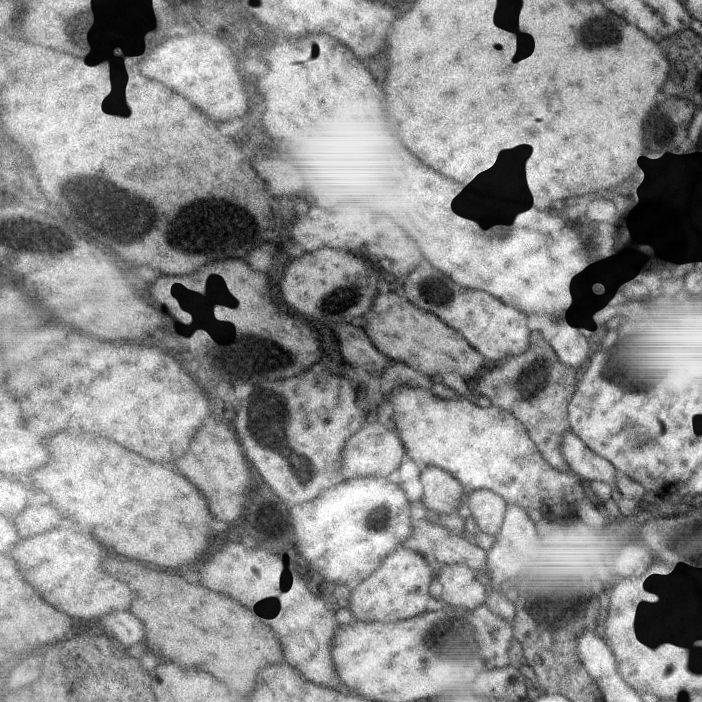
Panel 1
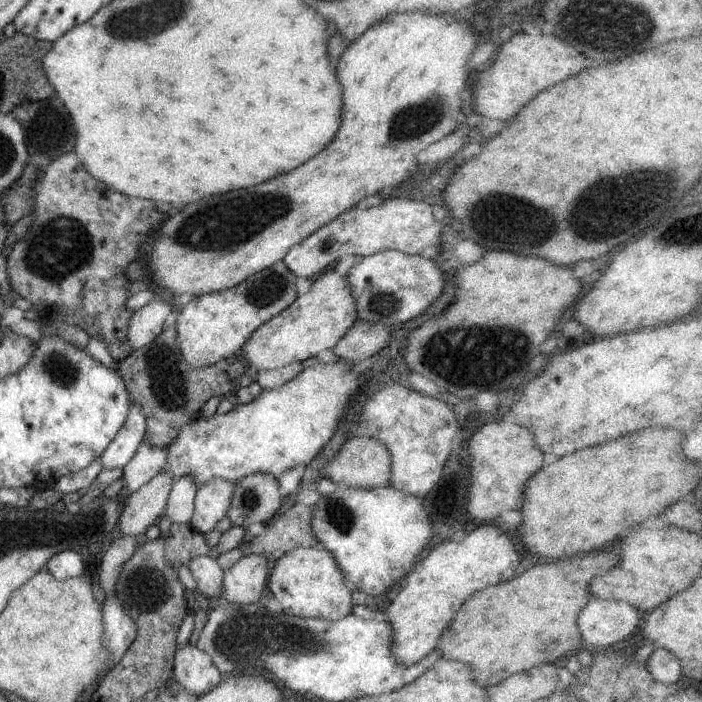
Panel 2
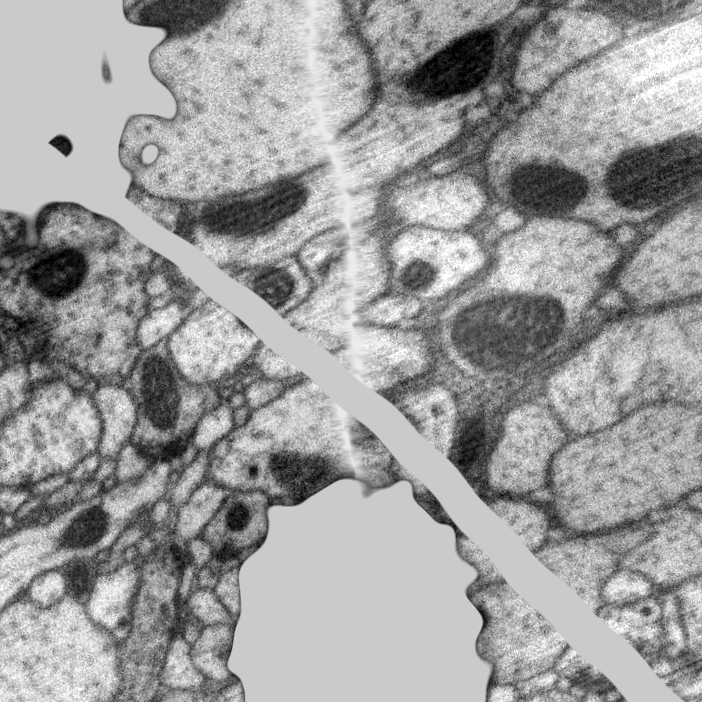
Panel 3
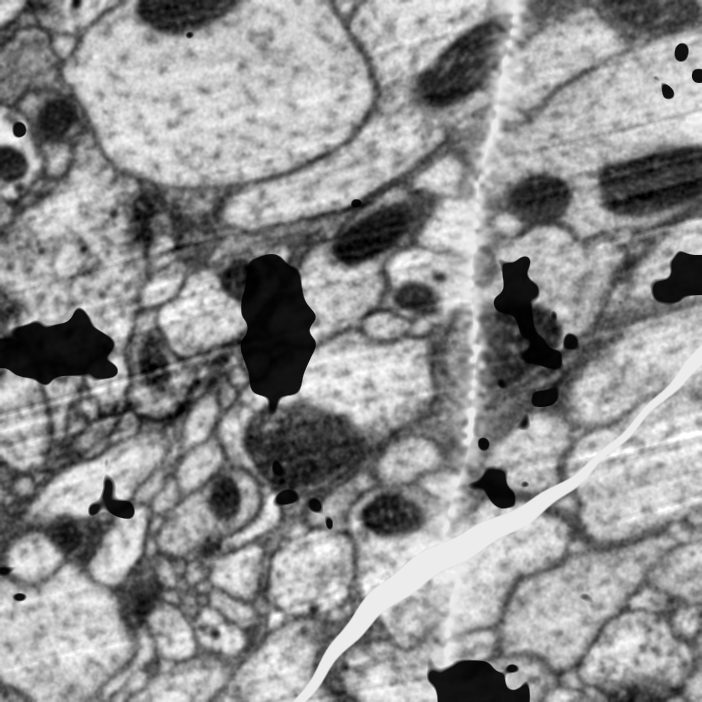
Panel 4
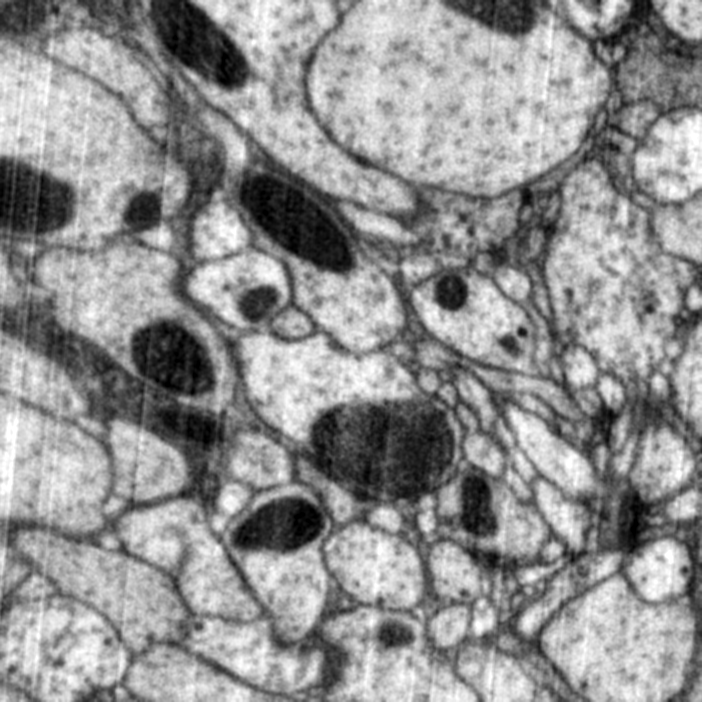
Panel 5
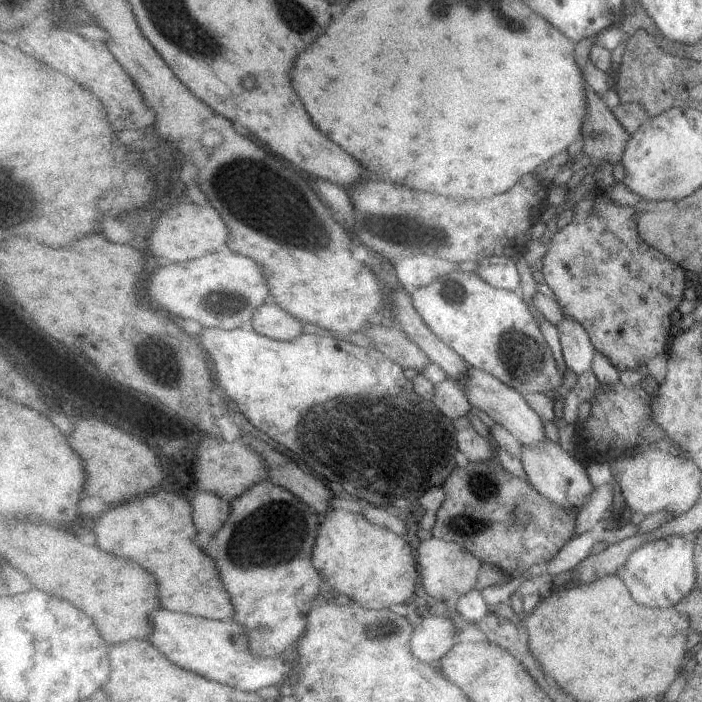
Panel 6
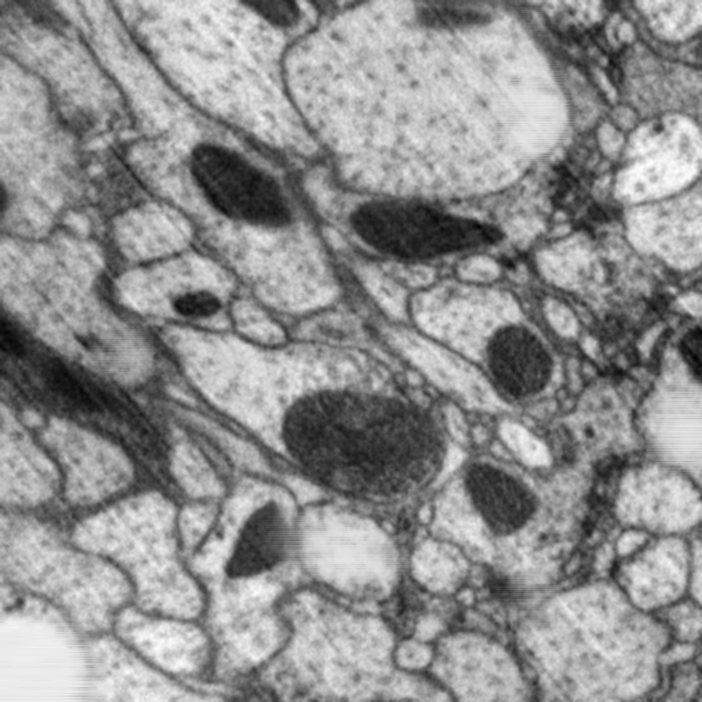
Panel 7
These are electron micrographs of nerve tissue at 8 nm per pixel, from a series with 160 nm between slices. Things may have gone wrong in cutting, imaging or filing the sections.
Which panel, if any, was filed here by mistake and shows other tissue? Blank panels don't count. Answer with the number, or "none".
none

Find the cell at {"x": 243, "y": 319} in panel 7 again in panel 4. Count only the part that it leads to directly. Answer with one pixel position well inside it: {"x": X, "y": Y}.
{"x": 383, "y": 326}

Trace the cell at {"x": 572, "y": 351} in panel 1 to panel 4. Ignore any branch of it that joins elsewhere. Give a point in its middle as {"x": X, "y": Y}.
{"x": 162, "y": 286}

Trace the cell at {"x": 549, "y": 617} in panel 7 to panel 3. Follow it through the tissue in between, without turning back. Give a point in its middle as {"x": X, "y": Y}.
{"x": 50, "y": 669}

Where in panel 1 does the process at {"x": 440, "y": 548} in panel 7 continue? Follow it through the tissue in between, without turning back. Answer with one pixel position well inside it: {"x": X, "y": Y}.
{"x": 461, "y": 590}

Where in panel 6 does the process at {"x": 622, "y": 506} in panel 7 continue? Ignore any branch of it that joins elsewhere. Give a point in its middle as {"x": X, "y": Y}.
{"x": 654, "y": 482}

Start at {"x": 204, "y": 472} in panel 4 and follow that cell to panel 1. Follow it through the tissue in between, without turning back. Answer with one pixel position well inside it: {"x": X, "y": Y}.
{"x": 488, "y": 508}

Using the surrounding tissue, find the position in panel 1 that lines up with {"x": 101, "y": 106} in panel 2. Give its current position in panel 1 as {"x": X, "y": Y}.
{"x": 600, "y": 106}

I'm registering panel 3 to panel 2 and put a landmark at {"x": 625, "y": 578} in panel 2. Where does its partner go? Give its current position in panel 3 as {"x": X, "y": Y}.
{"x": 632, "y": 560}

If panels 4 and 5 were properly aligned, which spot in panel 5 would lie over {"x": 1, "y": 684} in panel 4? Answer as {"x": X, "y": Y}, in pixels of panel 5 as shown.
{"x": 684, "y": 694}

